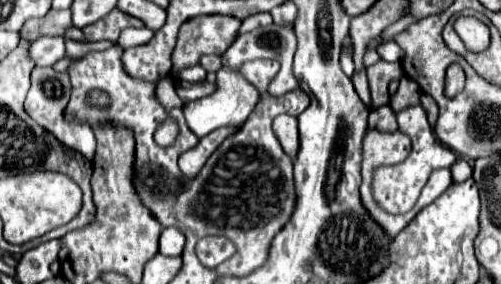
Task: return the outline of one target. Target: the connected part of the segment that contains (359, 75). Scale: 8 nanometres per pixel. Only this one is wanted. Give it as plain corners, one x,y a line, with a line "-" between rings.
362,70
361,72
355,72
351,77
351,80
363,104
371,108
371,94
369,94
369,85
366,70

